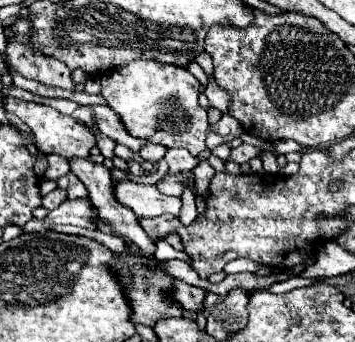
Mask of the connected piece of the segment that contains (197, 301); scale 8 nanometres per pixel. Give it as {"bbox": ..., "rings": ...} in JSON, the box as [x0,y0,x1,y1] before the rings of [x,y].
{"bbox":[173,279,205,311],"rings":[[[173,279],[173,295],[177,297],[177,301],[181,301],[185,311],[199,311],[203,307],[205,291],[199,287],[187,285],[181,279]]]}

